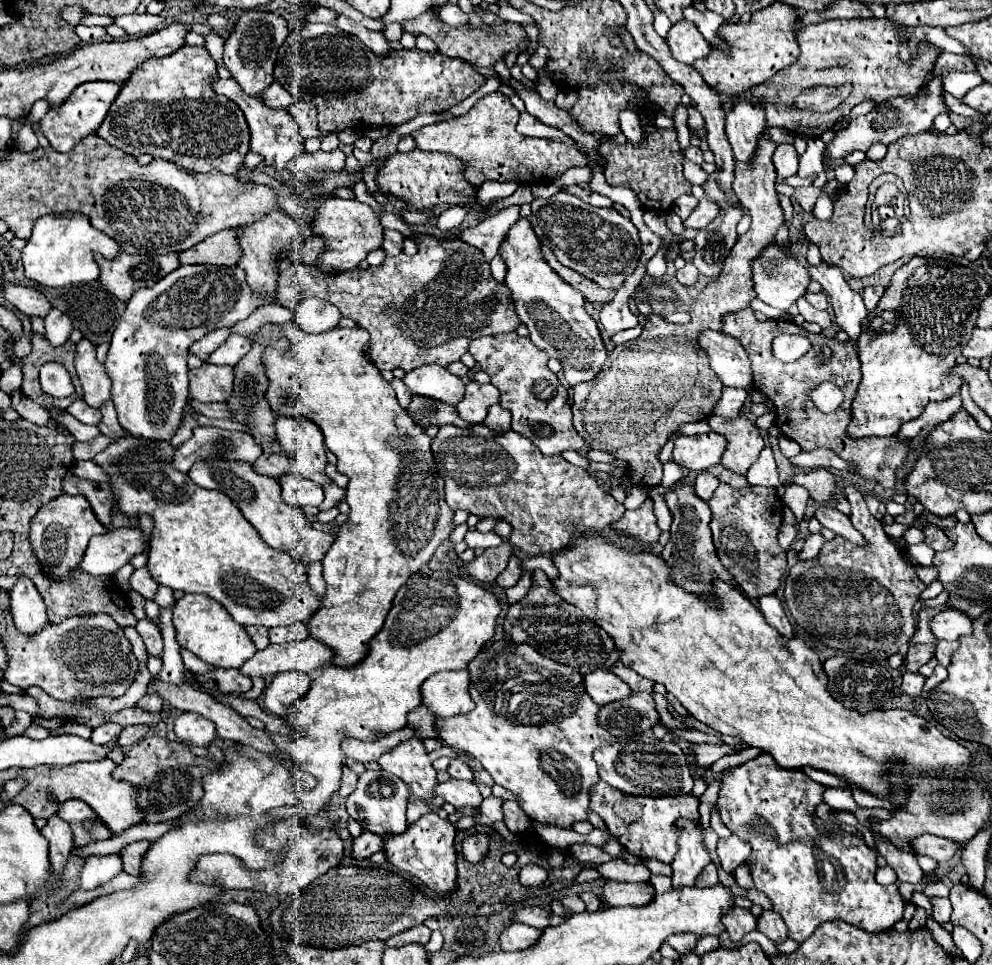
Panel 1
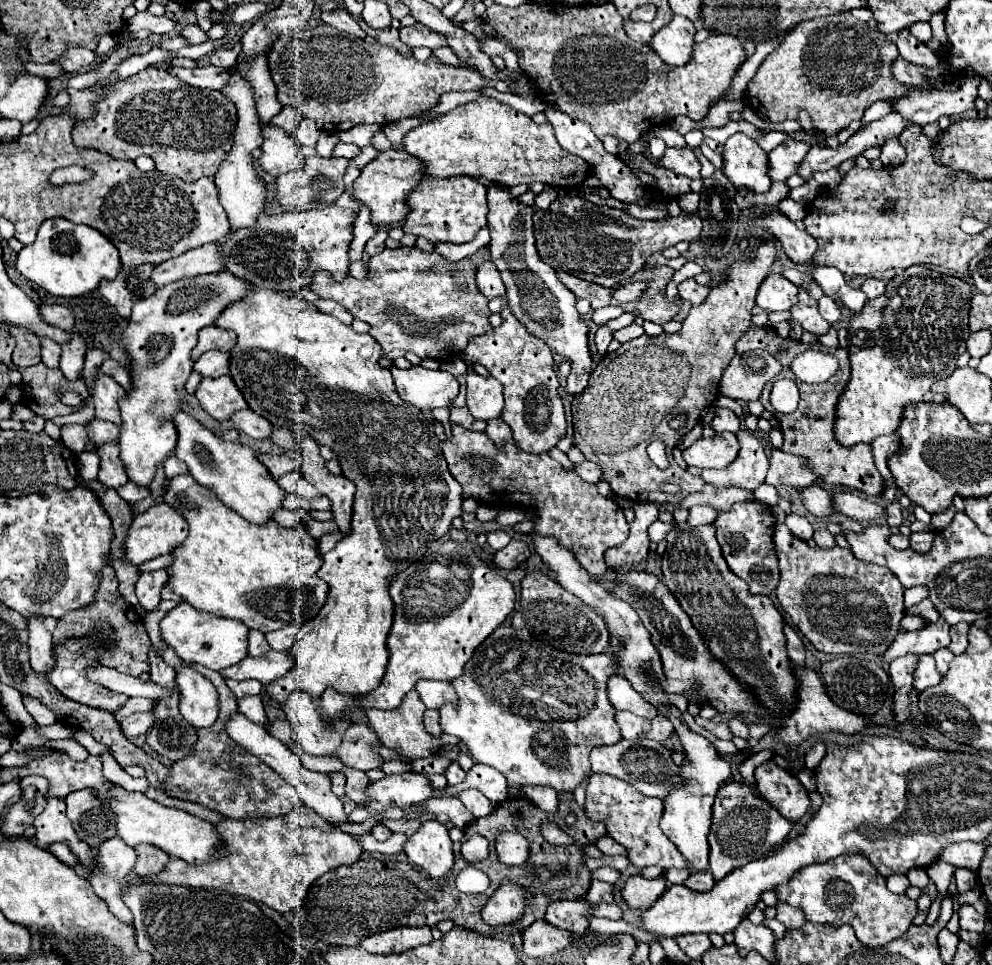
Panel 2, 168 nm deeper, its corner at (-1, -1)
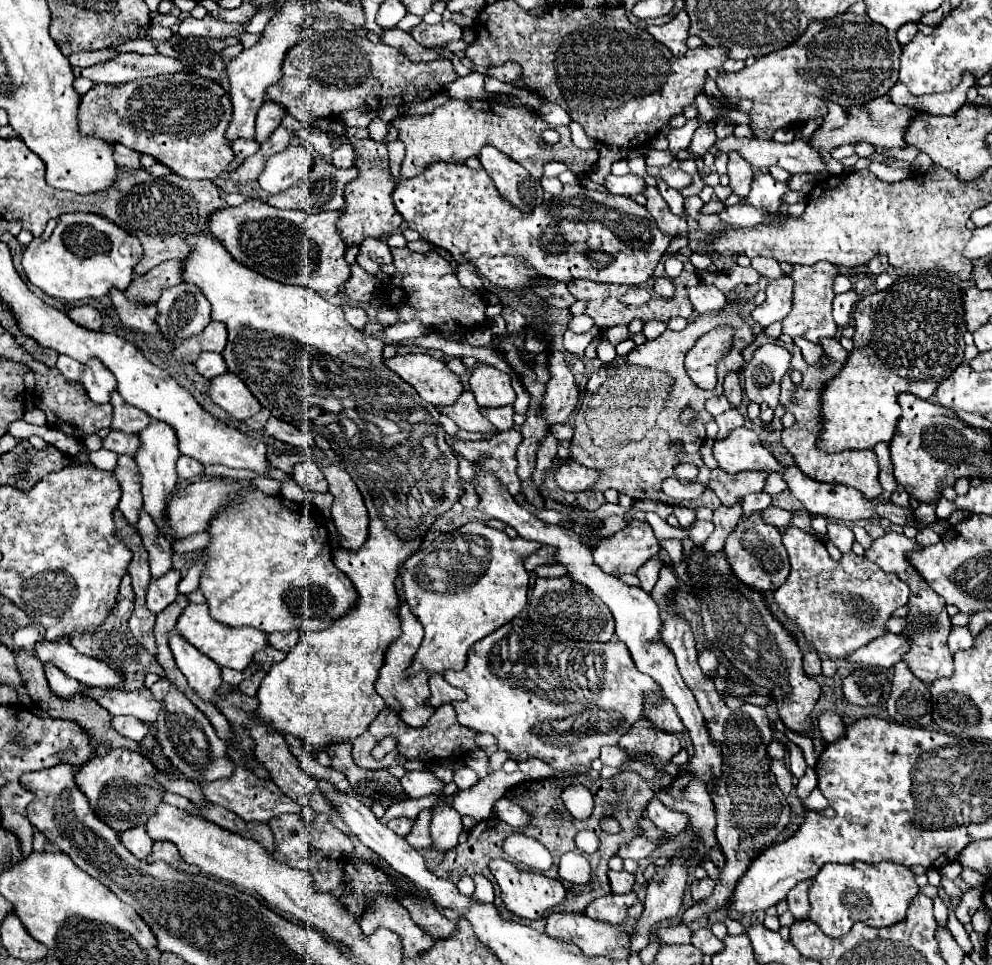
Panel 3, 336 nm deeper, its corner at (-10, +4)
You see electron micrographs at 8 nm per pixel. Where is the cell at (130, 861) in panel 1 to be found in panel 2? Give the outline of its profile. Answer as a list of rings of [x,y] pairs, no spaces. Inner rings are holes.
[[[139,844],[135,850],[139,854],[139,860],[135,866],[137,876],[153,876],[153,874],[165,870],[169,856],[161,848],[151,846],[151,844]]]

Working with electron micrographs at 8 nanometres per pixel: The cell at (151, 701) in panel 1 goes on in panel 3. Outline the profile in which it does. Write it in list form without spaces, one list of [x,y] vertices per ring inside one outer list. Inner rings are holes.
[[[124,715],[122,717],[114,717],[112,725],[114,725],[114,729],[120,735],[124,735],[124,737],[128,737],[132,741],[142,741],[150,733],[148,723],[138,719],[138,717],[124,717]]]

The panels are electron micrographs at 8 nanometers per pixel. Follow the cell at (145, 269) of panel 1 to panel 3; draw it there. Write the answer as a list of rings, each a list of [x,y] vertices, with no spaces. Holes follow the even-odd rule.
[[[112,289],[110,299],[118,311],[118,317],[124,325],[134,327],[142,333],[156,333],[156,305],[154,303],[134,303],[126,297],[124,289]]]

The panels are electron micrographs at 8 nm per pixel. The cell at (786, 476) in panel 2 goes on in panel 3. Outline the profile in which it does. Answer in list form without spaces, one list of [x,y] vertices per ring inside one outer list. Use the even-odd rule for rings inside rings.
[[[772,473],[772,475],[768,475],[766,487],[764,487],[766,493],[776,495],[776,493],[782,493],[784,489],[786,489],[786,481],[782,479],[782,473]]]

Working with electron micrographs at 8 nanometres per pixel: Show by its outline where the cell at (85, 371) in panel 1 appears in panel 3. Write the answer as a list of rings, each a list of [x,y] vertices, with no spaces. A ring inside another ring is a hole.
[[[112,391],[110,395],[110,403],[114,407],[114,415],[112,415],[112,429],[118,431],[126,431],[126,433],[140,433],[152,419],[148,417],[148,413],[144,413],[142,409],[126,403],[122,399],[122,395],[118,391]]]

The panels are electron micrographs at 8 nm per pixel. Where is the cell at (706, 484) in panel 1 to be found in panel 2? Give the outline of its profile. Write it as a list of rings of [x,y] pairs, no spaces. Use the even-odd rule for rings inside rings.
[[[693,506],[689,514],[689,524],[701,526],[701,524],[711,524],[715,522],[715,510],[711,506]]]

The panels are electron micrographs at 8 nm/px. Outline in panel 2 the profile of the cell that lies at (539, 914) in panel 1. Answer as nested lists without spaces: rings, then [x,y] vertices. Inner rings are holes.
[[[565,900],[565,902],[553,902],[547,908],[545,920],[557,928],[585,934],[589,930],[589,918],[591,918],[591,904],[587,900]]]

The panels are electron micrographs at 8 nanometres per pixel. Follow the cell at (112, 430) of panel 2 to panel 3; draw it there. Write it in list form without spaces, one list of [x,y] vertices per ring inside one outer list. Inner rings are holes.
[[[110,431],[104,441],[102,447],[114,453],[124,453],[124,455],[134,455],[134,451],[138,449],[138,435],[134,433],[124,433],[124,431]]]

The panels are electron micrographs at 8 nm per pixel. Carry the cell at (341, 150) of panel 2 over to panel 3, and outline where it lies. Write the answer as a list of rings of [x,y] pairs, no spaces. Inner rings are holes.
[[[344,143],[332,153],[332,161],[336,167],[350,167],[354,165],[354,159],[356,159],[356,151],[352,143]]]

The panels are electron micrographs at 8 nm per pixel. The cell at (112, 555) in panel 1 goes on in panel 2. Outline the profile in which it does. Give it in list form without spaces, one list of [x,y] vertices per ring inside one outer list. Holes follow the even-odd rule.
[[[159,502],[151,506],[147,512],[137,514],[129,528],[129,536],[125,542],[125,560],[131,564],[141,564],[145,560],[153,560],[161,554],[171,554],[175,546],[179,546],[187,538],[187,520],[169,504]]]

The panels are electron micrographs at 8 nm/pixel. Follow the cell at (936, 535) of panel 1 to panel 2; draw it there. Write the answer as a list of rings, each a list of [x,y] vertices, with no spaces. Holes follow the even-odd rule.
[[[915,532],[911,534],[911,548],[915,552],[929,552],[931,550],[931,542],[933,542],[935,534],[933,532]]]

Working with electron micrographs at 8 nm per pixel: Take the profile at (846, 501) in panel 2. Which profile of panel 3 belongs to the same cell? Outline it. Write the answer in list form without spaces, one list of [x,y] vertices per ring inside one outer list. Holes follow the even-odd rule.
[[[920,503],[920,507],[914,509],[914,515],[918,515],[918,519],[924,521],[924,523],[932,523],[936,519],[935,510],[935,504]]]

